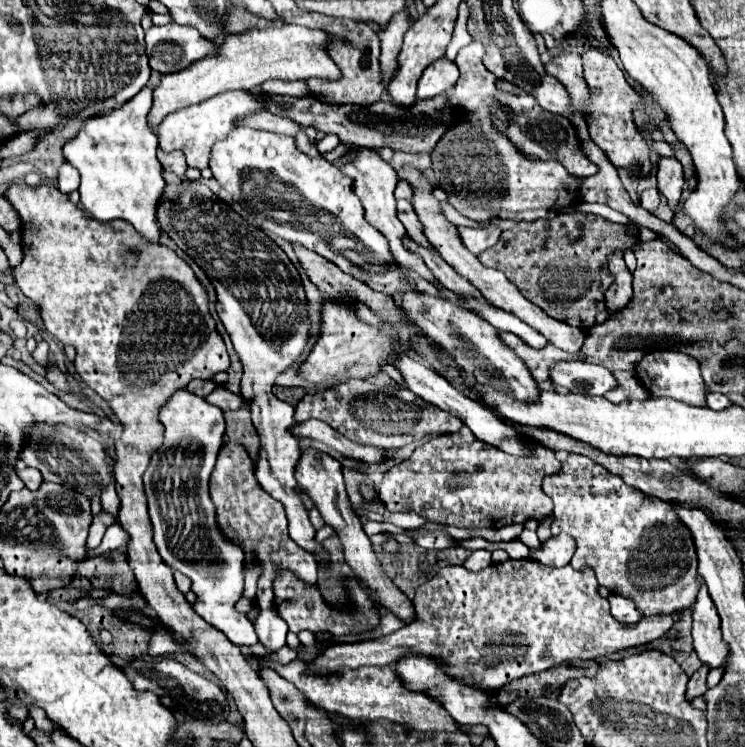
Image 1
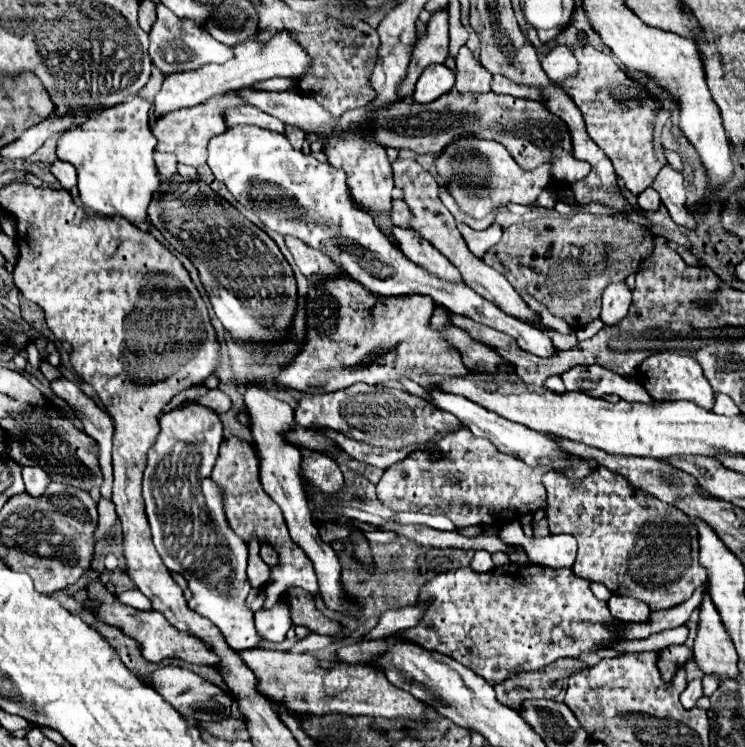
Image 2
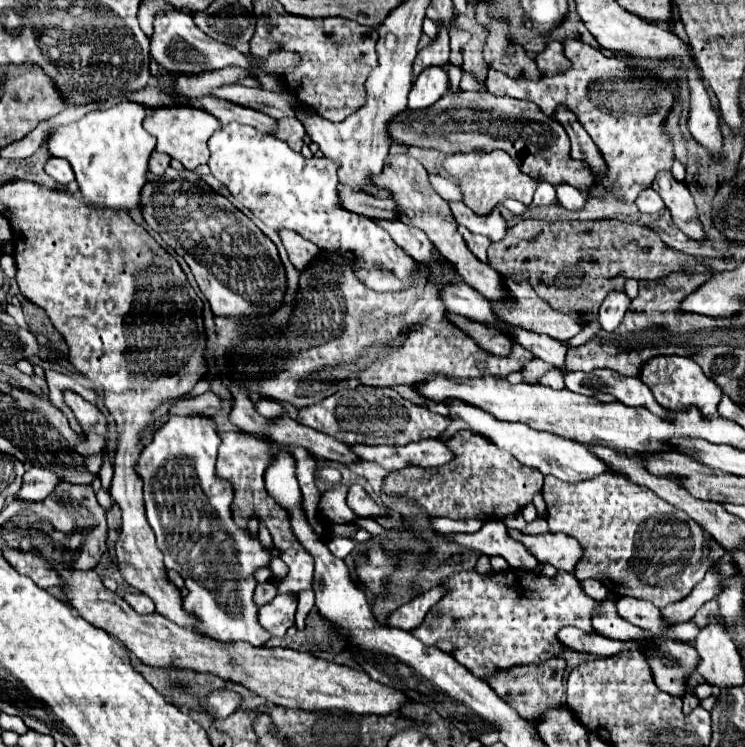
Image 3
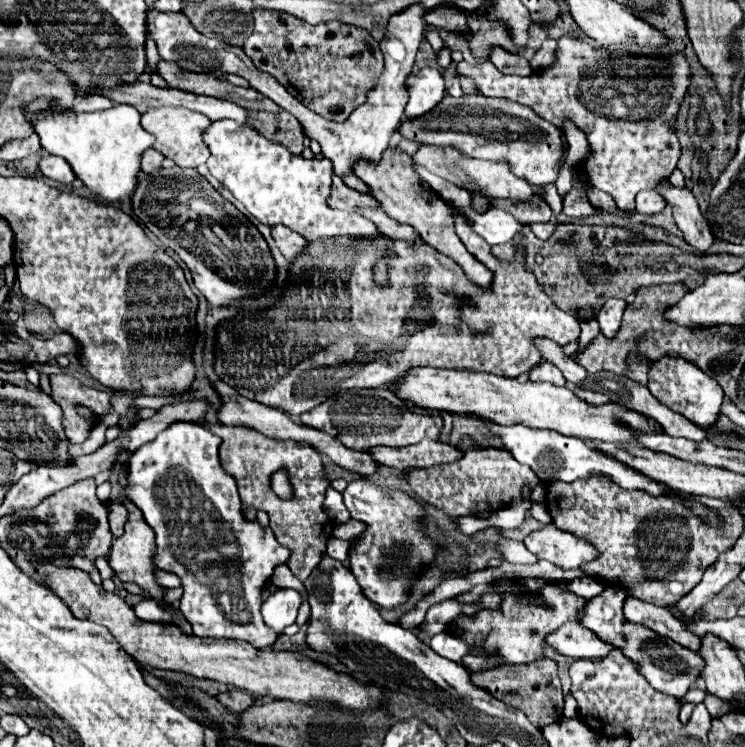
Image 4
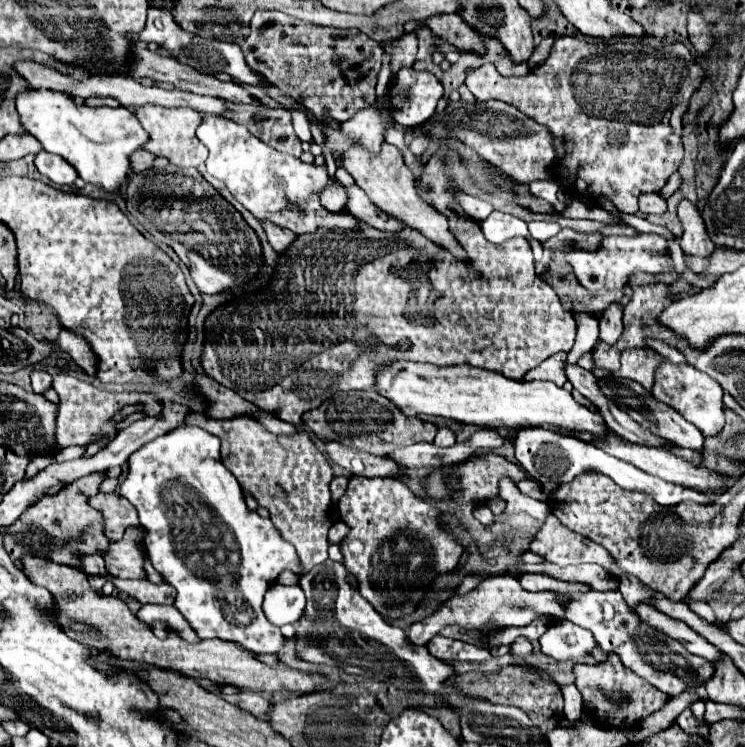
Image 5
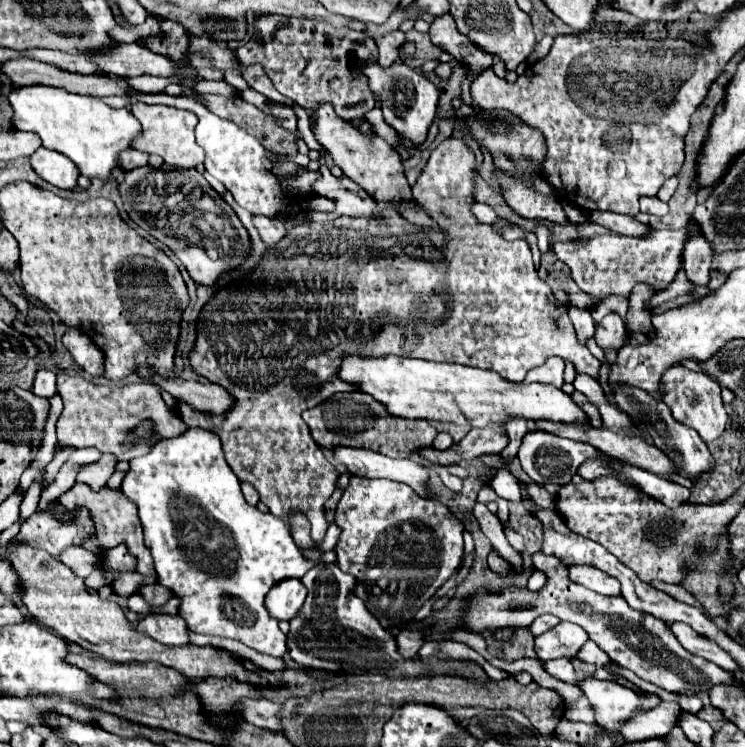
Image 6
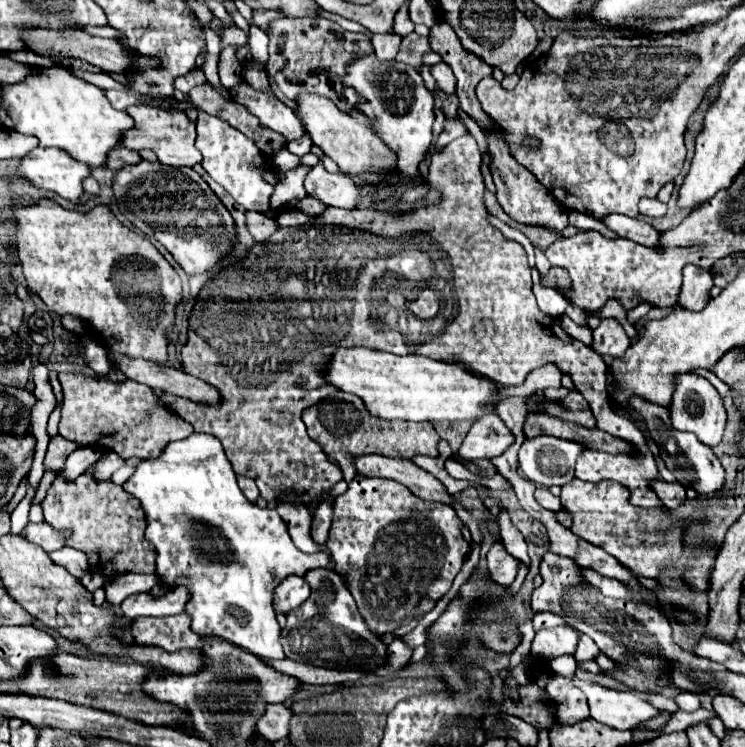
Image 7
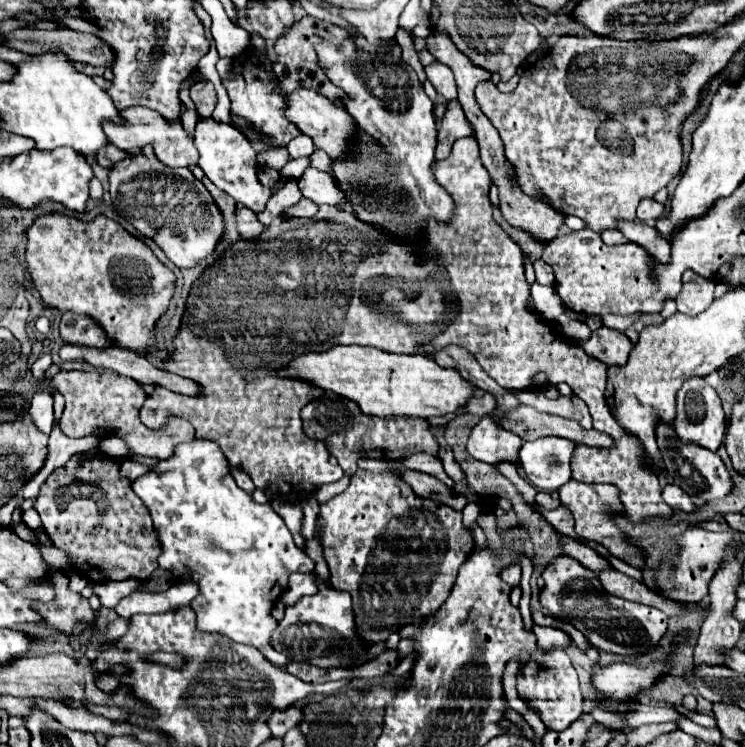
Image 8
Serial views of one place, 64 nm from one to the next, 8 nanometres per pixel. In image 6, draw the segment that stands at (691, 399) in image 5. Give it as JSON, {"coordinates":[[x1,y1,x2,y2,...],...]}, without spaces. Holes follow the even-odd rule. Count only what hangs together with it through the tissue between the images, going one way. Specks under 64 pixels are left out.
{"coordinates":[[676,366,664,372,662,376,662,400,670,408,676,422,694,428,704,442,712,442,722,436,726,428,726,410,720,398,720,386,712,378,688,370,684,366]]}

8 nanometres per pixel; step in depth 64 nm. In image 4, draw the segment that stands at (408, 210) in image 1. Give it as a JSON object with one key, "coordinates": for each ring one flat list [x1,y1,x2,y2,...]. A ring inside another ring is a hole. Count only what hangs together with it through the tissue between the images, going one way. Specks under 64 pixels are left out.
{"coordinates":[[335,173,332,175,332,194,330,194,330,206,336,210,358,210,358,206,364,208,380,208,380,204,376,204,376,200,372,200,372,196,368,194,360,194,352,188,348,188]]}

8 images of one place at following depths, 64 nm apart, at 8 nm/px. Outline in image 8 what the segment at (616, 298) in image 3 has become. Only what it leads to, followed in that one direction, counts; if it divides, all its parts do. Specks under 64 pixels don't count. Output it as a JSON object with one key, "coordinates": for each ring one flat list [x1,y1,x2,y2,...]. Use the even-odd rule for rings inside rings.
{"coordinates":[[598,328,590,334,588,340,576,342,588,356,604,362,606,366,624,366,628,360,628,354,632,350,630,340,610,328]]}

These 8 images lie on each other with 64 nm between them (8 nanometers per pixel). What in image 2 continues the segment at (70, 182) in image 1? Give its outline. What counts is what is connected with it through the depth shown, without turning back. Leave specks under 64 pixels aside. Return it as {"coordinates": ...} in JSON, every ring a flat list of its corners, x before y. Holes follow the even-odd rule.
{"coordinates":[[54,160,50,164,50,172,56,176,56,180,64,190,70,190,72,186,76,186,76,170,72,168,72,164,64,160]]}

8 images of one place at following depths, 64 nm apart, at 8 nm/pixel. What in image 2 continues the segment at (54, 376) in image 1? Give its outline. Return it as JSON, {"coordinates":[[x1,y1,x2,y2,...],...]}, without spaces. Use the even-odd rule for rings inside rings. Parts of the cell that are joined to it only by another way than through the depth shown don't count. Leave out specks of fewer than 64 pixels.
{"coordinates":[[60,378,50,386,54,394,60,396,74,410,76,418,82,422,82,430,98,442,98,464,104,476,100,492,104,498,110,498,112,496,112,434,114,434,110,416,102,408,98,408,96,402,78,388,78,384]]}

